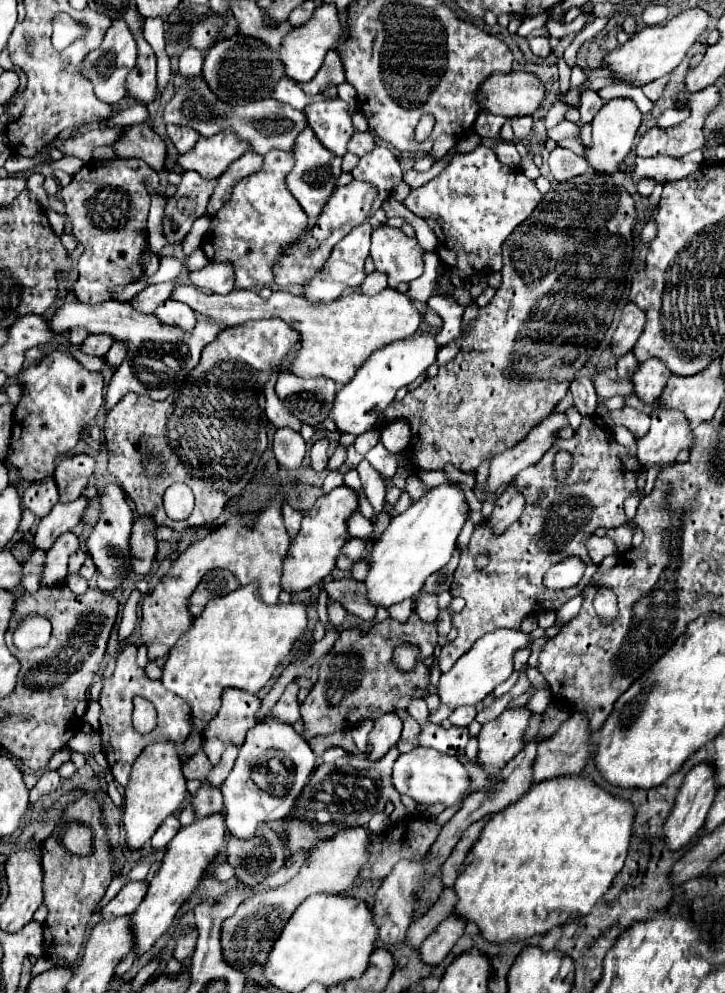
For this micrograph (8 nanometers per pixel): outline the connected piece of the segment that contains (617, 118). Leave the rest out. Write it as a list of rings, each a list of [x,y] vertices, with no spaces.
[[[611,99],[609,103],[605,103],[591,123],[591,127],[593,127],[591,145],[585,145],[587,163],[597,173],[611,175],[611,173],[619,171],[619,165],[623,163],[623,159],[627,157],[627,153],[633,147],[633,139],[635,139],[639,125],[641,125],[641,111],[637,109],[637,105],[631,99]]]

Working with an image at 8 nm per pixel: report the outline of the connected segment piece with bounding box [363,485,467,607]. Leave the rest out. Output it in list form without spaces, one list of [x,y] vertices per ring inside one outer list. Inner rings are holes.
[[[457,485],[433,487],[421,501],[413,503],[405,513],[391,519],[381,537],[373,543],[367,557],[369,573],[365,577],[365,599],[375,607],[391,607],[411,599],[421,591],[425,579],[443,569],[453,551],[457,535],[461,533],[467,517],[465,493]]]

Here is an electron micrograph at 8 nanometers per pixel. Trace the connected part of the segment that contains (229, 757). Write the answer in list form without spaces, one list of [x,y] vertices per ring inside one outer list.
[[[229,745],[229,747],[225,749],[223,757],[221,757],[221,763],[215,765],[215,767],[209,771],[209,775],[205,777],[205,783],[211,785],[211,787],[221,787],[221,783],[225,781],[225,777],[229,775],[229,771],[233,769],[235,757],[237,757],[237,747]]]

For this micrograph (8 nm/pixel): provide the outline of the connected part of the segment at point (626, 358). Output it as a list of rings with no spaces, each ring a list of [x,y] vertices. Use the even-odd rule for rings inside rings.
[[[633,353],[623,355],[623,357],[617,361],[617,377],[619,377],[619,379],[629,381],[629,379],[633,377],[633,373],[635,373],[637,365],[639,365],[639,363],[633,359]]]

